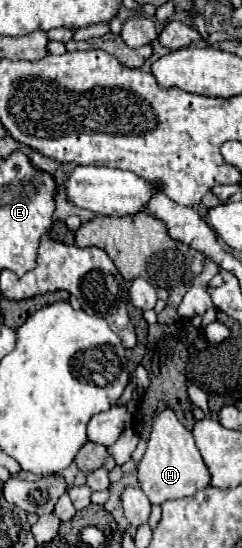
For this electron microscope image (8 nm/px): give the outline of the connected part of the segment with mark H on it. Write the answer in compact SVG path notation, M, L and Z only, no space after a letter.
M170 408L162 410L154 420L148 450L138 464L138 482L152 504L164 504L166 500L194 496L194 492L210 486L210 470L198 452L192 432L180 424Z

